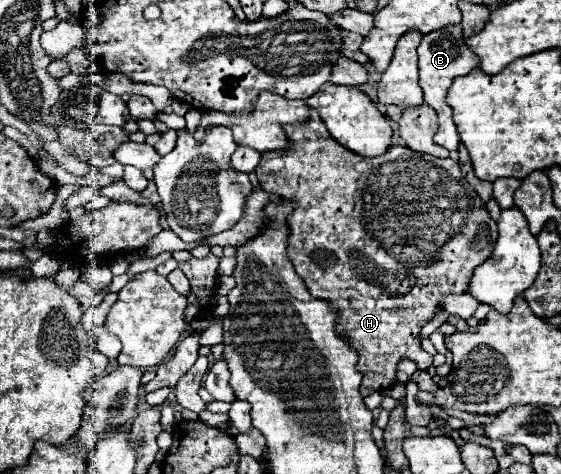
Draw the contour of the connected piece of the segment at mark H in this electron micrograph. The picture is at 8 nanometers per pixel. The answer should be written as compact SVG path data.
M311 120L303 126L285 126L285 134L289 138L289 146L285 150L275 150L275 152L265 152L261 154L261 162L257 166L257 178L259 184L265 192L281 196L289 202L295 204L295 210L287 216L287 224L289 224L289 248L287 248L287 256L295 268L295 272L303 278L307 290L311 292L313 298L319 300L329 300L333 310L339 312L337 316L337 324L335 330L337 334L345 334L347 342L351 348L357 350L359 354L359 362L357 362L357 372L363 376L361 380L361 396L369 396L371 392L383 392L387 390L391 384L395 384L395 372L397 372L397 364L404 359L410 359L416 362L418 370L428 370L432 365L433 356L423 350L420 342L421 328L425 326L425 322L439 312L439 302L447 296L447 294L463 294L469 282L469 276L473 274L473 270L483 264L489 254L493 252L493 244L497 238L497 224L489 218L481 198L477 196L477 192L467 184L467 180L463 178L459 164L451 158L441 160L435 156L421 156L419 152L413 152L409 148L403 146L391 146L389 152L385 152L385 156L377 156L373 160L369 158L361 158L355 156L353 152L349 152L347 148L341 148L341 144L337 144L323 120Z

